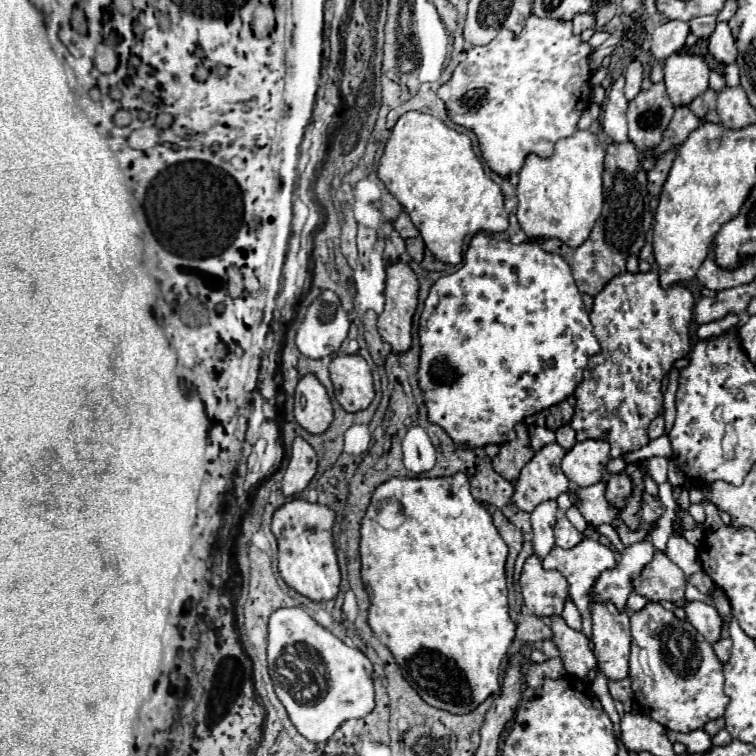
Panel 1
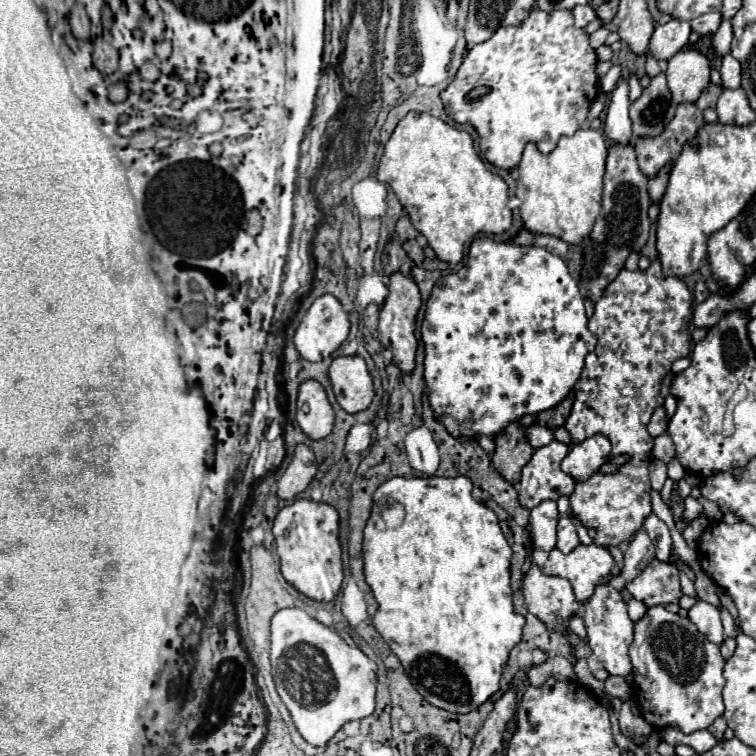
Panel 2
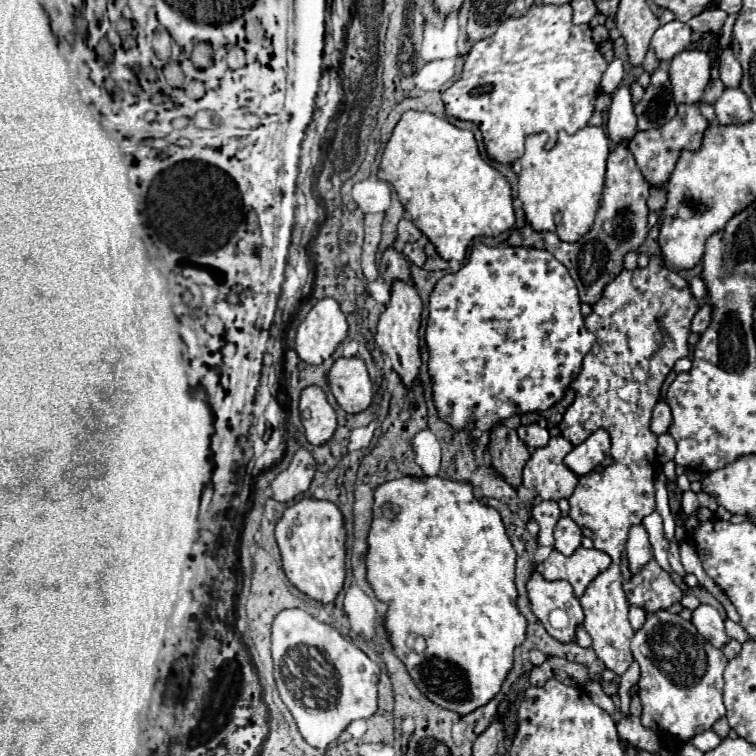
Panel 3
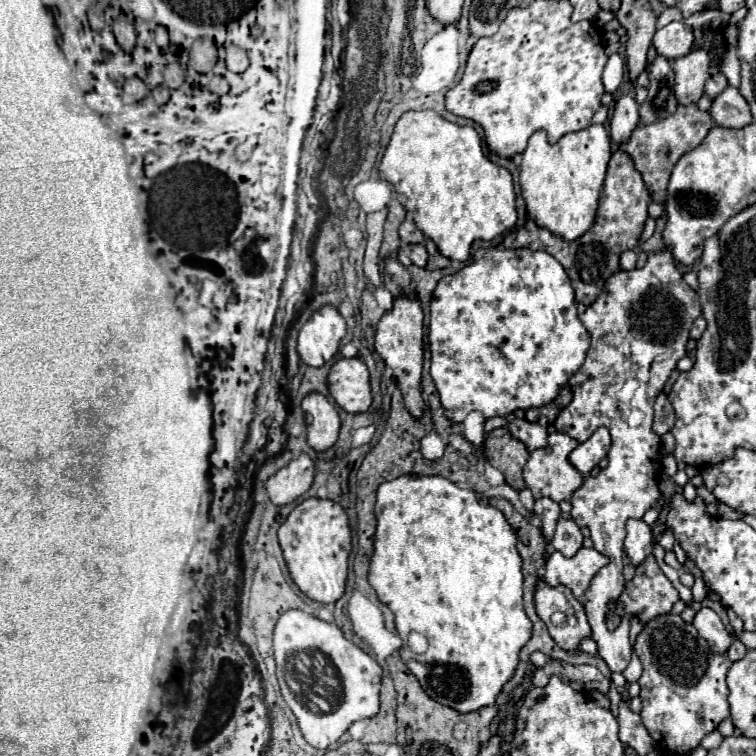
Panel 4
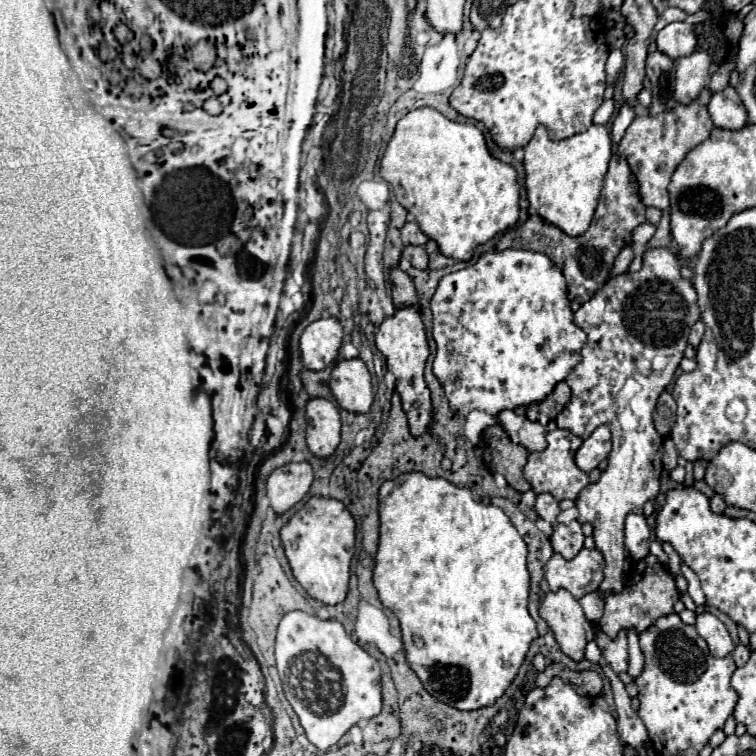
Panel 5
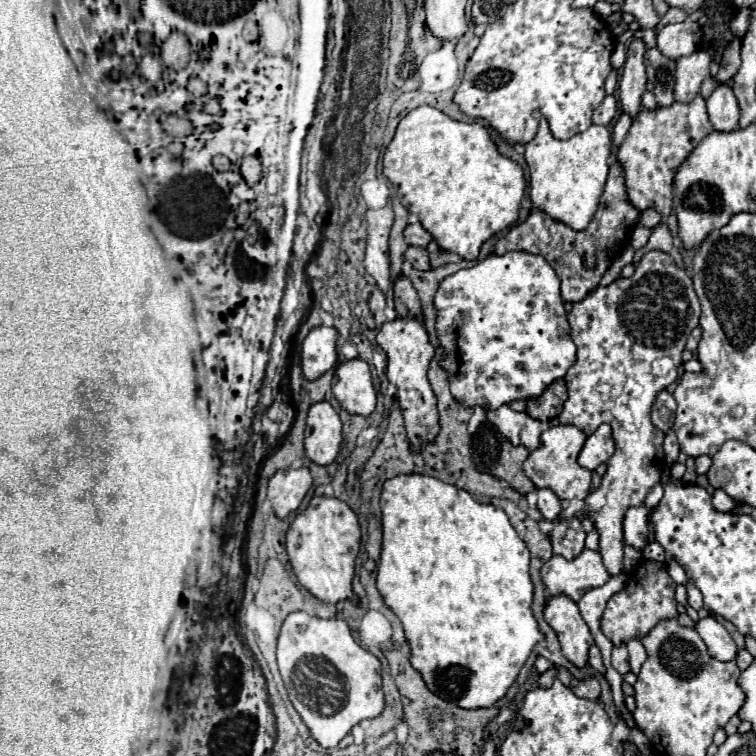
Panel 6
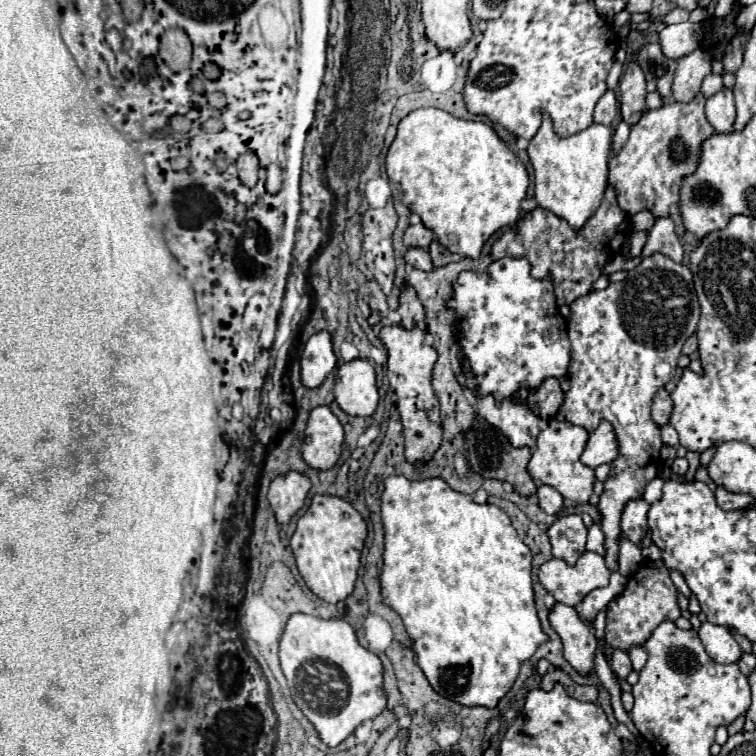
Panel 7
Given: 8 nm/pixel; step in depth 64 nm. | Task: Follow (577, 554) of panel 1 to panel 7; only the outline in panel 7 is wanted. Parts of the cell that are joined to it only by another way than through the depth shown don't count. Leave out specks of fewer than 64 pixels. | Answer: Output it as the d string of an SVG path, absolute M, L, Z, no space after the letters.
M584 552L574 566L560 558L552 558L540 566L542 586L558 600L576 606L588 592L608 586L610 570L596 552Z

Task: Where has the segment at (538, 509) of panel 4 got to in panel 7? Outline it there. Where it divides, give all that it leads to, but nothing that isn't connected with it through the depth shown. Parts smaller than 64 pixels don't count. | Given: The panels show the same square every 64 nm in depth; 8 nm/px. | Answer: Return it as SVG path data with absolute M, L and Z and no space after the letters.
M538 486L538 506L546 512L546 514L550 514L550 516L554 516L554 514L558 514L560 510L562 510L562 496L560 496L560 492L556 492L552 486Z

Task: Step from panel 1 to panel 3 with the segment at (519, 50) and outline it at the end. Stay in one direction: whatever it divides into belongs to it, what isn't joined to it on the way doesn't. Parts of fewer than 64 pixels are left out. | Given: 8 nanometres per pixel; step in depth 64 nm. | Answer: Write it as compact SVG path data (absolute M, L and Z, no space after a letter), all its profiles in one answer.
M534 4L524 16L504 20L490 38L484 38L472 46L466 56L462 76L442 92L442 100L448 116L474 122L480 128L482 144L492 160L496 160L498 164L514 164L524 152L526 136L544 132L548 134L546 148L552 148L562 130L572 134L588 126L594 102L600 94L600 78L606 66L608 64L604 56L592 42L590 26L576 26L572 22L570 4Z

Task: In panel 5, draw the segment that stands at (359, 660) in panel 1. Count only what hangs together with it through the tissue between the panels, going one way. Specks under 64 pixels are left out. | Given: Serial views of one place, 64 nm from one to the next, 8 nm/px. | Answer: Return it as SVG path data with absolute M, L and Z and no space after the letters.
M302 610L288 612L276 634L276 664L284 696L294 708L308 740L328 750L356 722L380 714L380 666L362 650L338 620L320 620Z

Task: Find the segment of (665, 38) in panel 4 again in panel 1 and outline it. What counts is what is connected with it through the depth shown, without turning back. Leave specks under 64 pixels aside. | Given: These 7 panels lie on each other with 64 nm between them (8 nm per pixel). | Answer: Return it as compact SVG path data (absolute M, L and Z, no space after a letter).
M668 20L666 24L660 24L652 34L652 42L650 42L652 56L656 60L666 60L674 52L682 50L688 32L690 32L690 26L682 20Z

